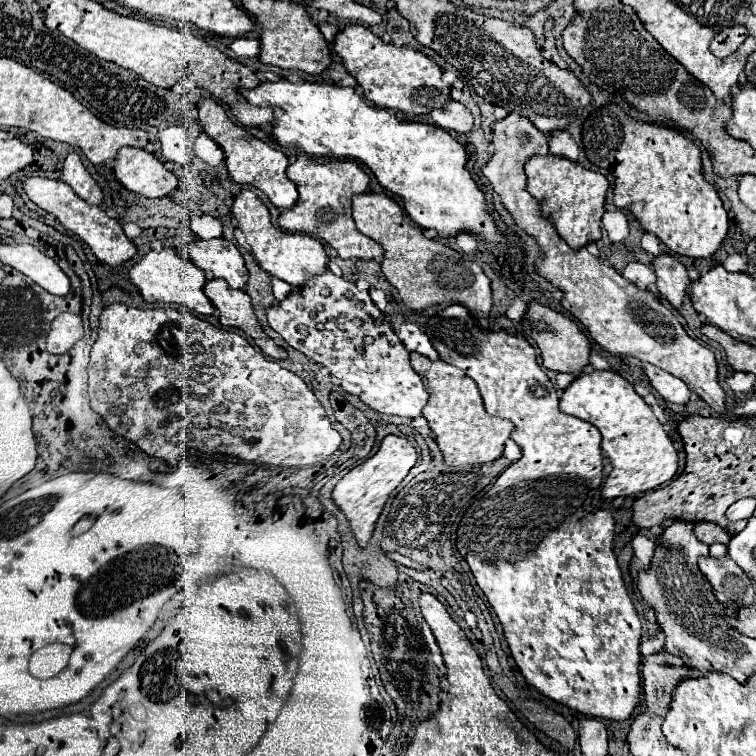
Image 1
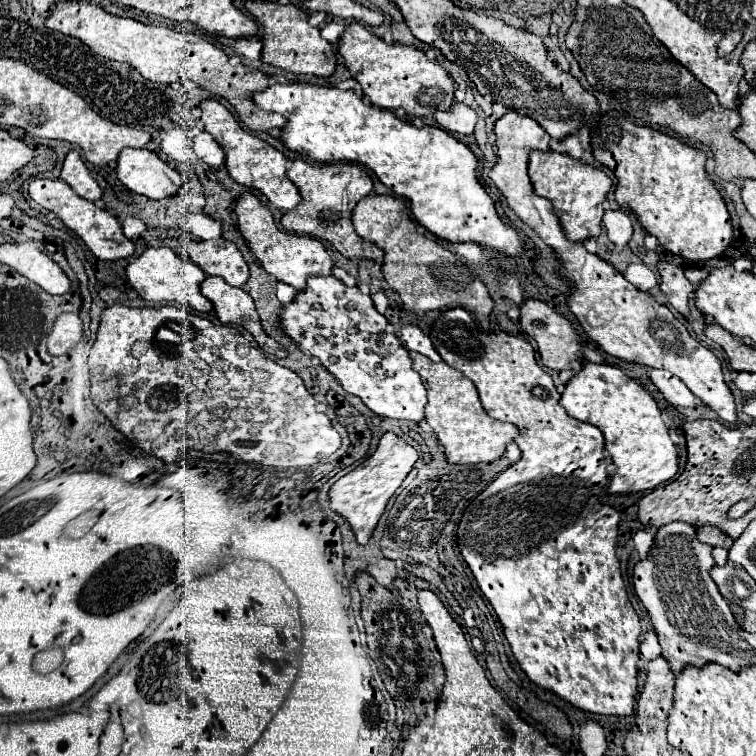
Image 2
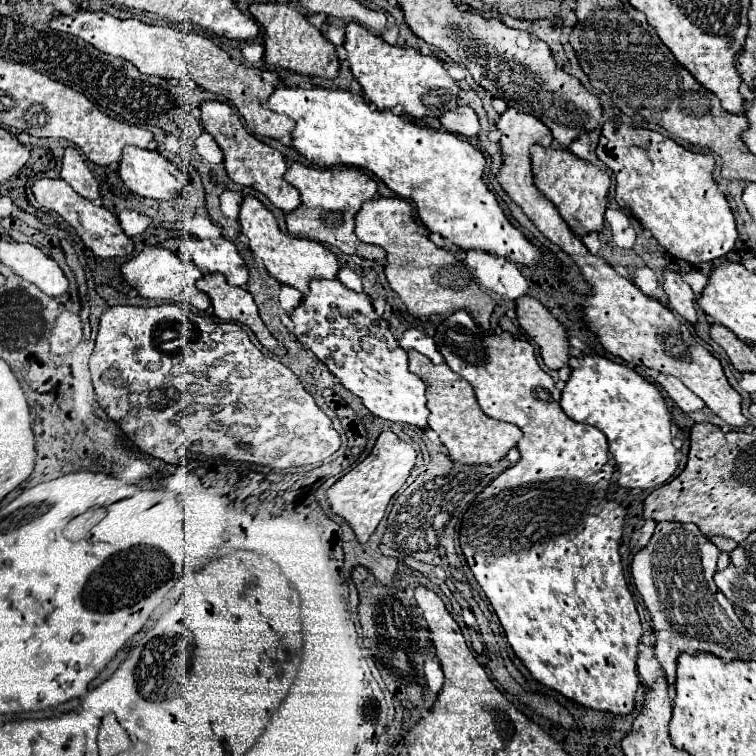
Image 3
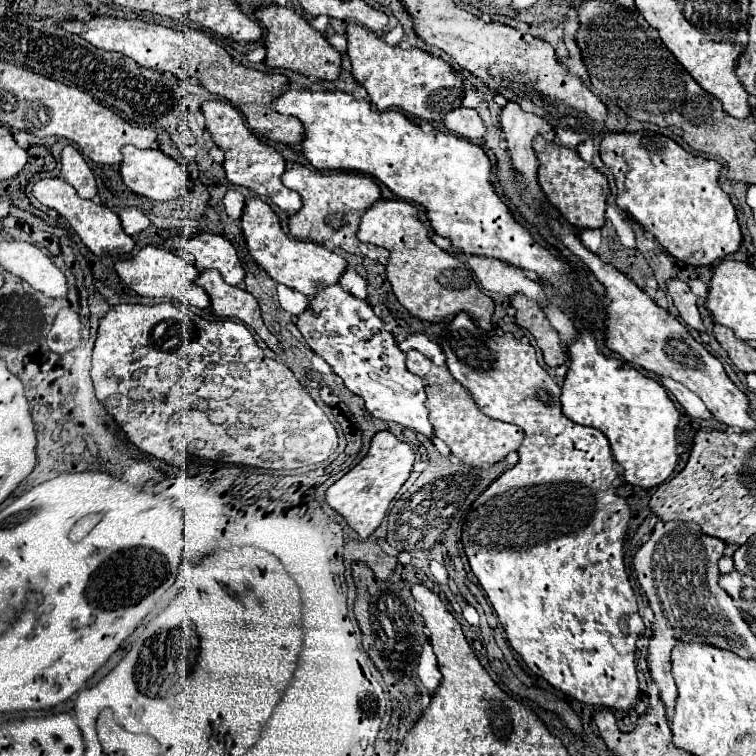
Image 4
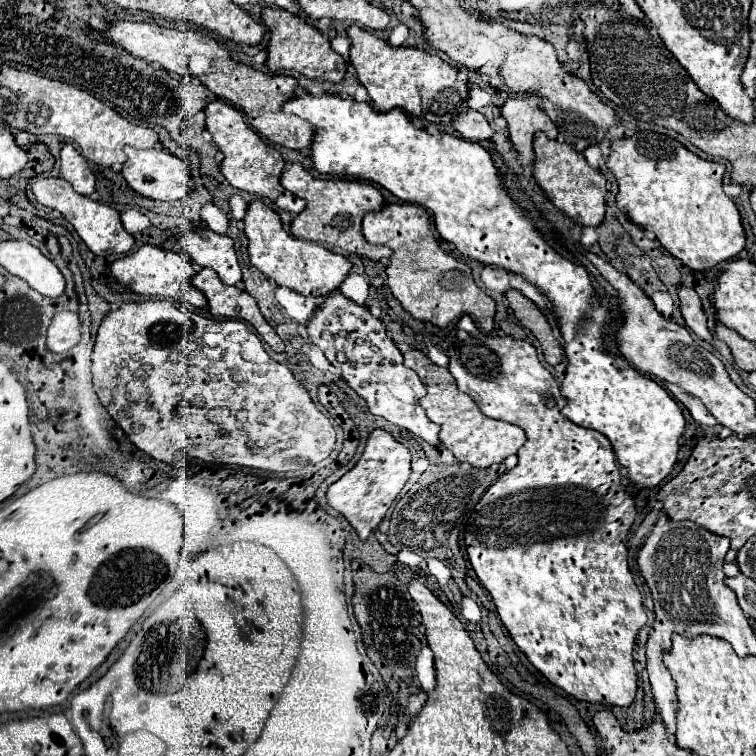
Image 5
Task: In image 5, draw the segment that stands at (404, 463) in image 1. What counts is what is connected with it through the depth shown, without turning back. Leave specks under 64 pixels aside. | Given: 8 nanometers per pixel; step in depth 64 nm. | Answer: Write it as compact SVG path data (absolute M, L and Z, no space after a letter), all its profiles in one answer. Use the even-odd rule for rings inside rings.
M374 430L368 436L366 448L364 448L360 460L356 462L356 466L352 470L348 470L340 480L336 480L328 488L326 498L328 498L328 504L334 510L338 510L352 524L352 528L358 532L360 540L366 540L370 536L370 532L382 522L390 504L394 502L398 492L408 482L408 476L410 476L408 448L404 444L396 442L392 438L392 434L388 434L384 430Z

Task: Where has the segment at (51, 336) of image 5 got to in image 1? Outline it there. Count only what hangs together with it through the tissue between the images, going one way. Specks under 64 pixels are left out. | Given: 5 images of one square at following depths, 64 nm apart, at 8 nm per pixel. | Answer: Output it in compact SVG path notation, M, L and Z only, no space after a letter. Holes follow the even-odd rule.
M64 312L60 314L48 332L48 352L50 354L64 354L68 352L80 338L82 338L82 318L78 314Z

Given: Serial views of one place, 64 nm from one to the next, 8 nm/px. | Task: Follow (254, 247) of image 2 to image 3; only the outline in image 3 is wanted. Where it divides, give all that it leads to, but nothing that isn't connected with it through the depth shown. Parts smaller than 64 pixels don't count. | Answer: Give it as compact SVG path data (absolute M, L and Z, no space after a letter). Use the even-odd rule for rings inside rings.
M250 194L244 196L238 222L240 222L242 234L248 238L248 246L252 250L252 254L264 262L268 274L274 276L280 284L292 286L292 288L300 290L302 294L306 294L310 290L310 280L316 280L316 278L334 280L336 278L336 274L340 270L338 256L316 240L282 234L274 214L258 198L254 198Z

